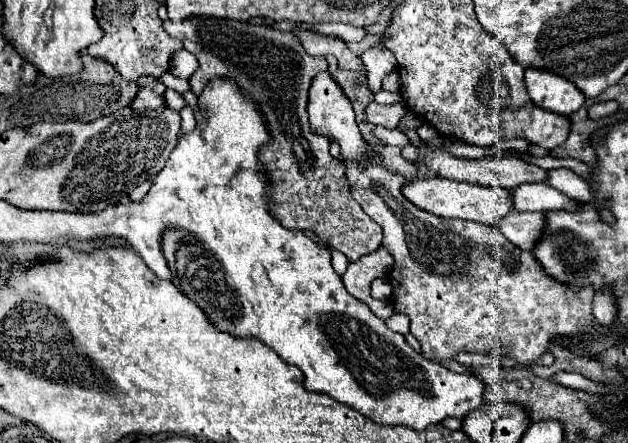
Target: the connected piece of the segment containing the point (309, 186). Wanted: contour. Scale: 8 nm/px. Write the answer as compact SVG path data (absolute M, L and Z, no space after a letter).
M193 16L185 22L163 22L165 32L181 40L185 50L197 56L199 70L191 78L191 88L195 94L203 94L205 86L215 78L227 78L237 84L241 94L257 104L263 112L271 142L261 146L259 162L263 164L267 182L269 182L269 212L279 220L281 226L289 230L313 230L327 246L343 252L349 262L357 262L361 256L377 250L381 246L381 226L369 218L359 202L349 194L349 182L345 178L343 162L335 160L329 154L329 140L311 132L307 118L307 90L315 74L327 70L325 58L315 58L305 52L301 40L291 32L273 30L269 26L253 26L247 22L233 22L213 16Z

